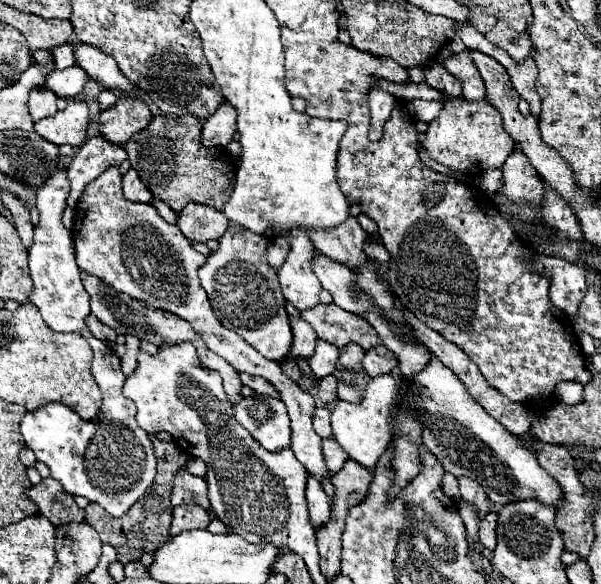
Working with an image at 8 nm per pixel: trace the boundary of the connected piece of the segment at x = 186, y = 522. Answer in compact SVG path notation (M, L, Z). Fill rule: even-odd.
M177 506L173 510L173 524L171 524L171 534L177 536L187 530L197 530L197 528L207 528L211 522L211 512L207 512L201 506Z

